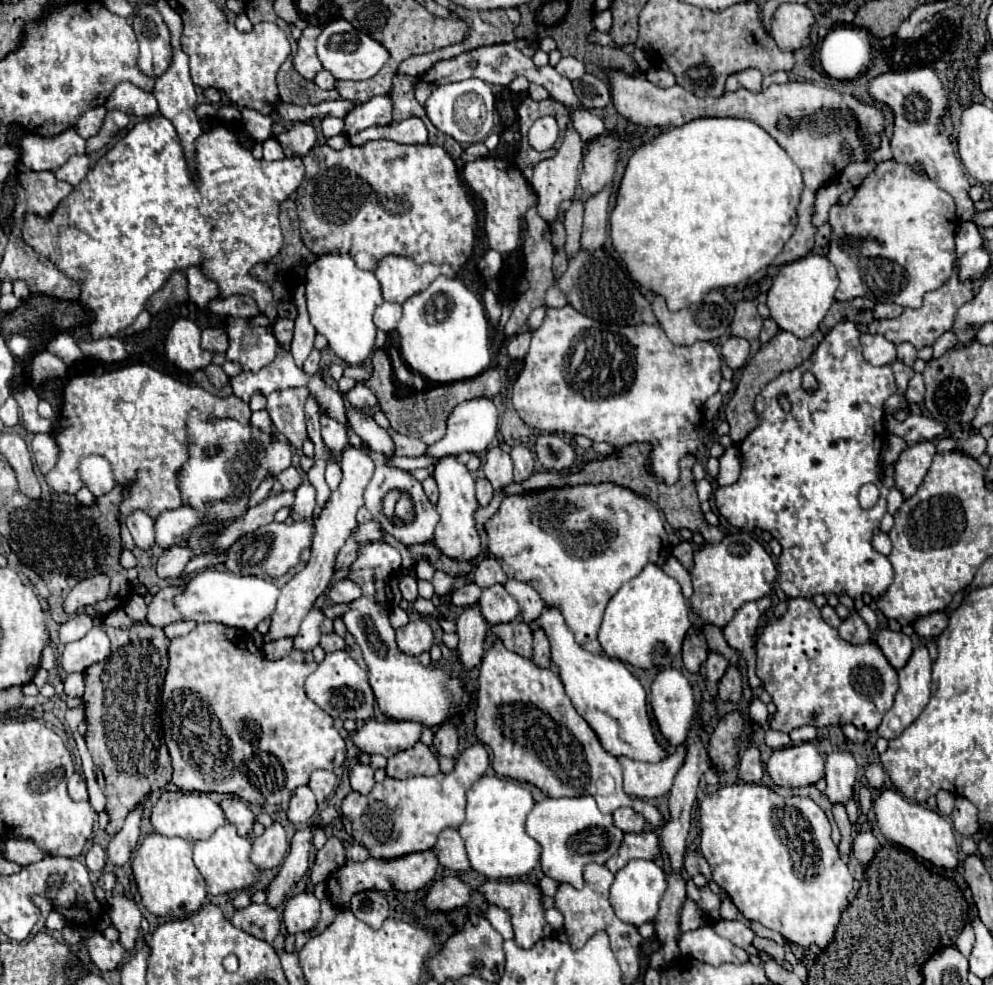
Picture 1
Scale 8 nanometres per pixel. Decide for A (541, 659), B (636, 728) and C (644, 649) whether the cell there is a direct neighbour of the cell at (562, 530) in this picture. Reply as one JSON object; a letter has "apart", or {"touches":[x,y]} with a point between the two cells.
{"A":"apart","B":{"touches":[573,632]},"C":{"touches":[613,596]}}

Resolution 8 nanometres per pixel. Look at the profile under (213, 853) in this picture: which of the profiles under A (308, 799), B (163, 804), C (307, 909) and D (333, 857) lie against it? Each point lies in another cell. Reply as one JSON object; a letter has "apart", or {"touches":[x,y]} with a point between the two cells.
{"A":"apart","B":{"touches":[212,834]},"C":"apart","D":"apart"}

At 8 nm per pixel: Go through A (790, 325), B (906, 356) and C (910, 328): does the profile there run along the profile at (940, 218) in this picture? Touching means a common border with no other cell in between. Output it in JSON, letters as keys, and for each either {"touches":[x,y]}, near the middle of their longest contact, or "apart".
{"A":{"touches":[836,271]},"B":"apart","C":{"touches":[934,288]}}

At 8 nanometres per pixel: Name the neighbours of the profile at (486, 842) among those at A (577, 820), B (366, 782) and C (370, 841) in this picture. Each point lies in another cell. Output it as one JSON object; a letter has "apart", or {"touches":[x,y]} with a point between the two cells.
{"A":{"touches":[531,836]},"B":"apart","C":{"touches":[466,798]}}

